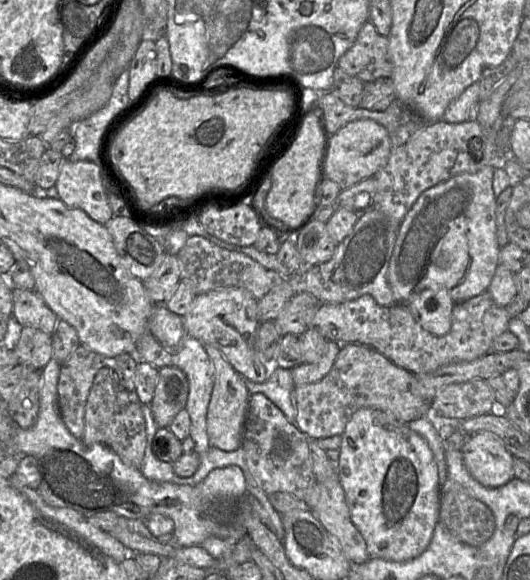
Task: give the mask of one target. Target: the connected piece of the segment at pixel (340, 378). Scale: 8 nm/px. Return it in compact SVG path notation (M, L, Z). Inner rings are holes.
M346 343L328 374L320 381L294 386L291 390L297 411L295 424L310 439L341 436L351 416L361 408L386 412L408 424L425 415L431 402L420 393L418 377L397 366L378 351L356 343Z

